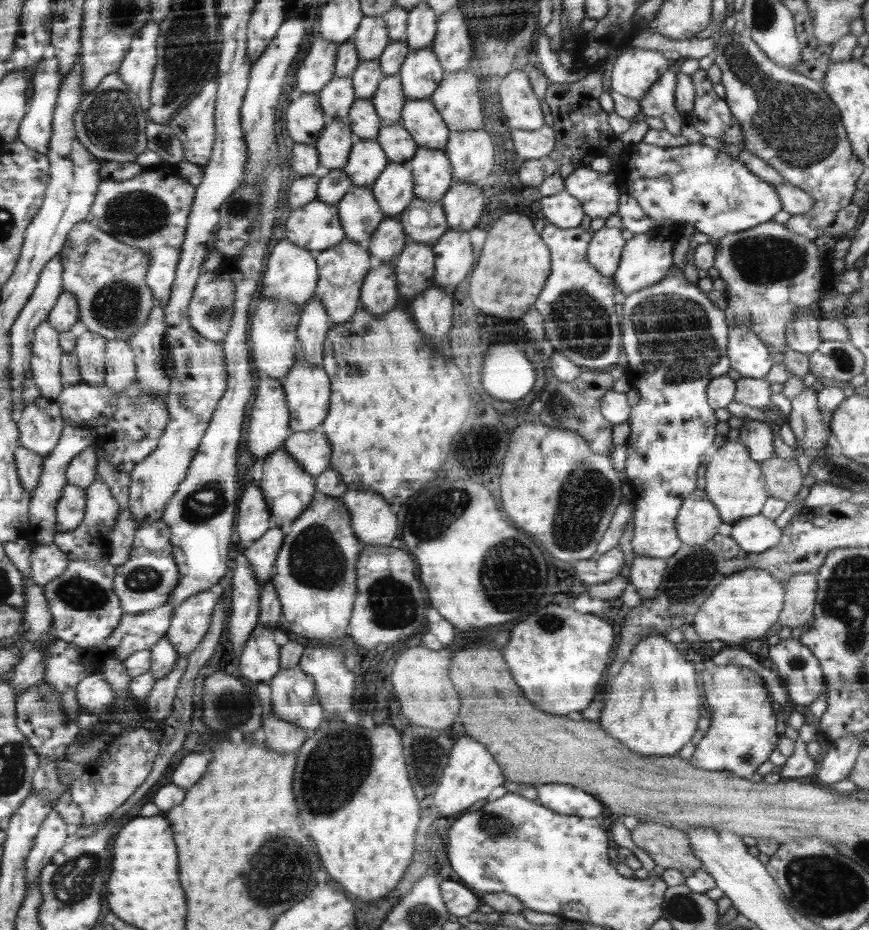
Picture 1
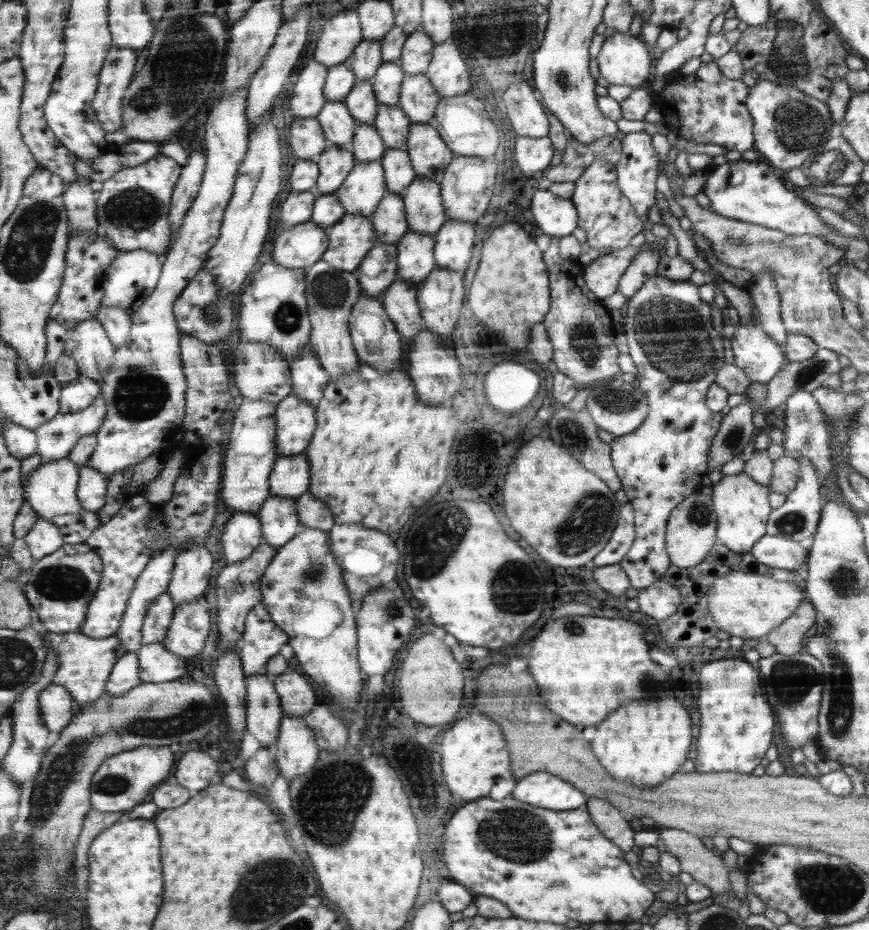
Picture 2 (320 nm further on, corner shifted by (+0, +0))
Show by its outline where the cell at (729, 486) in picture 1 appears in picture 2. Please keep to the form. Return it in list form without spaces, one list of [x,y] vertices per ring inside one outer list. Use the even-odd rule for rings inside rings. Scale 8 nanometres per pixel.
[[[746,473],[724,474],[718,483],[712,484],[714,507],[718,514],[718,541],[734,552],[751,552],[753,546],[767,534],[767,522],[774,508],[770,503],[770,488],[750,478]]]

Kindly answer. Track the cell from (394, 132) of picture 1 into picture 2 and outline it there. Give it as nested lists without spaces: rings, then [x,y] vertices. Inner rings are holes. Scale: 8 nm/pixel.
[[[388,148],[380,160],[386,172],[387,193],[403,194],[415,181],[415,168],[406,148]]]

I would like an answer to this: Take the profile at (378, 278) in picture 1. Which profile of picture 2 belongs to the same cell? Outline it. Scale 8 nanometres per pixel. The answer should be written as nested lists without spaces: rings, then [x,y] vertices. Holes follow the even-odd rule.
[[[364,296],[352,307],[349,329],[354,350],[359,362],[367,364],[380,372],[393,372],[400,368],[402,348],[400,348],[400,333],[387,316],[382,299],[376,296]]]

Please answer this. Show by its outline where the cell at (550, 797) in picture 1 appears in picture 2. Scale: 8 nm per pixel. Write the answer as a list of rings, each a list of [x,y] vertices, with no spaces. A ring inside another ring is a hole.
[[[546,772],[528,774],[528,778],[516,782],[512,792],[512,798],[548,810],[574,810],[586,802],[586,796],[570,782]]]

